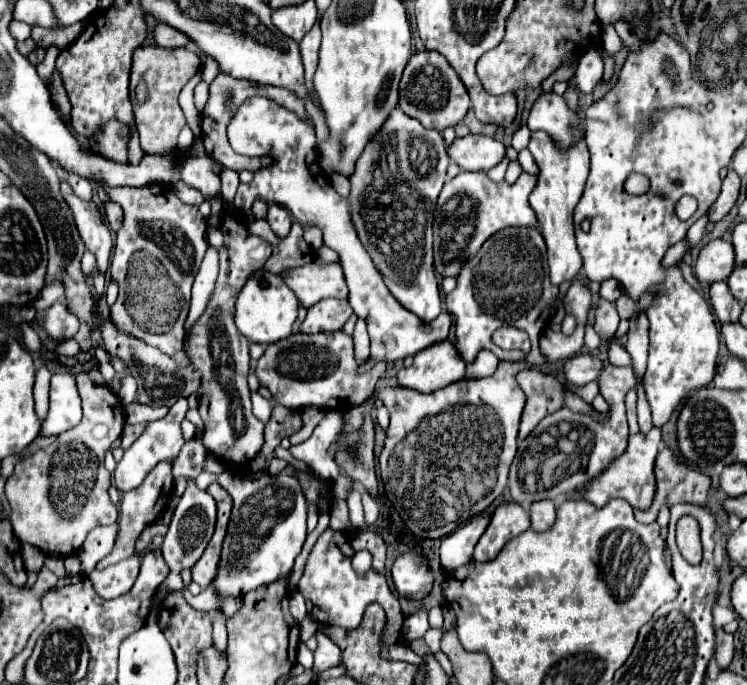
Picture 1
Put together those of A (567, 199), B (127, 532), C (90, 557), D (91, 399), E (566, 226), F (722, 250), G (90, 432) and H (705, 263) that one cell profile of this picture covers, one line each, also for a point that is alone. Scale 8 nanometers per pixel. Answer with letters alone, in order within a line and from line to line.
A E
B
C
D G
F H

